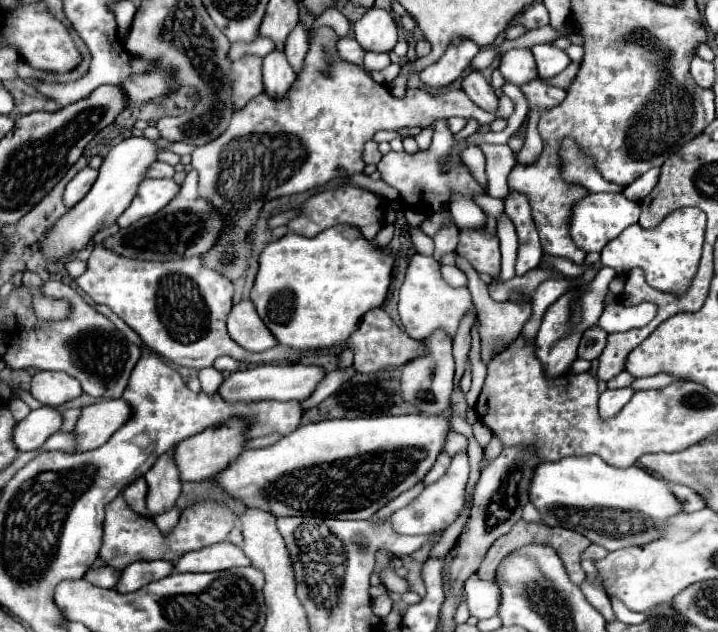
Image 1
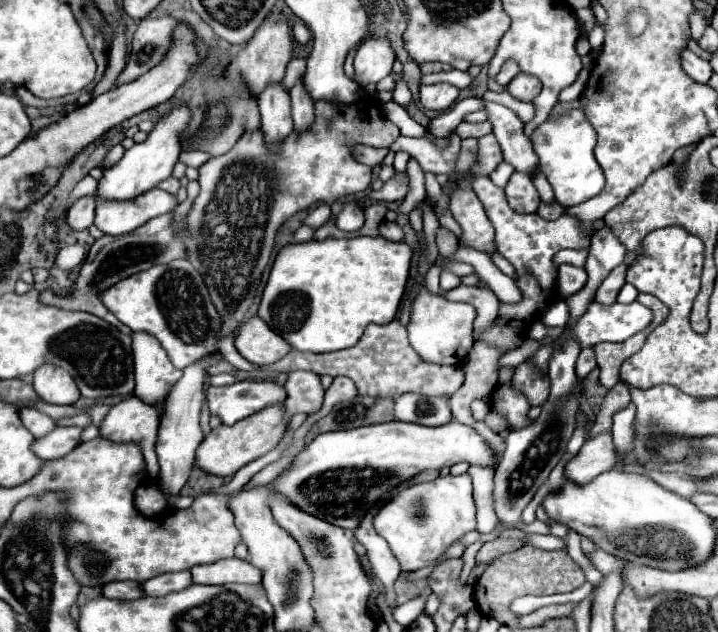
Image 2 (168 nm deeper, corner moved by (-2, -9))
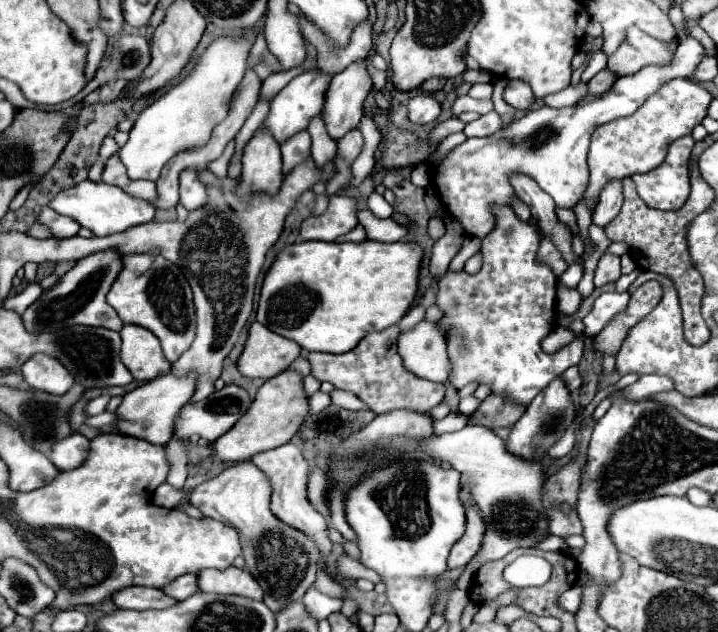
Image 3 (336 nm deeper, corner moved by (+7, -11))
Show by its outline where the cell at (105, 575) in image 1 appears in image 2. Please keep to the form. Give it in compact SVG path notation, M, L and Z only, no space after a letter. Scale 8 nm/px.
M132 580L110 582L110 584L102 586L102 596L118 598L118 600L136 600L142 596L142 590L140 590L140 584L132 582Z

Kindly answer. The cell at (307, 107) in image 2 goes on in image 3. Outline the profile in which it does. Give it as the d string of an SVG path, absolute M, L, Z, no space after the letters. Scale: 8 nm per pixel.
M299 132L281 146L283 154L283 174L287 176L295 166L303 164L311 156L311 136L309 132Z

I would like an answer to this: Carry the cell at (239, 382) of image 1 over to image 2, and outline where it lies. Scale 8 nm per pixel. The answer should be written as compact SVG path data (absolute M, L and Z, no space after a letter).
M242 380L230 386L210 386L206 390L210 412L220 416L222 424L236 424L272 404L284 404L286 390L274 380Z

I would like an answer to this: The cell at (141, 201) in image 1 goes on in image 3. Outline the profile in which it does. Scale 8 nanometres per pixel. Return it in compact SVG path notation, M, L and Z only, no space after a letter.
M91 180L79 182L73 188L61 190L53 198L53 202L49 202L49 206L57 214L69 216L77 224L81 224L83 228L89 228L95 236L117 234L117 232L123 232L123 230L127 230L131 226L151 222L153 216L155 216L155 208L147 200L137 200L137 198L129 196L127 192L123 192L117 186L109 186L105 182L91 182Z

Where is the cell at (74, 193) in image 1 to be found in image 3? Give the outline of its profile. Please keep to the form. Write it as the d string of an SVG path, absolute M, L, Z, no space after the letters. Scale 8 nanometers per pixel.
M45 206L45 208L39 212L37 222L39 222L39 224L45 224L45 226L51 230L53 238L71 238L71 236L75 236L75 234L79 232L79 228L81 228L75 220L65 218L65 216L53 212L49 206Z

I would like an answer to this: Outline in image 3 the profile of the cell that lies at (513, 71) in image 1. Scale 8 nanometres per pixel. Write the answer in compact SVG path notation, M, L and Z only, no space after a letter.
M509 80L503 98L509 106L513 106L515 110L529 110L531 104L535 102L535 96L529 88L529 84L525 84L523 80Z

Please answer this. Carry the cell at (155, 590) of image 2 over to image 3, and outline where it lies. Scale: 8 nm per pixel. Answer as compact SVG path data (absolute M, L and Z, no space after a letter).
M185 574L185 576L173 580L169 586L163 588L163 592L175 600L185 600L185 598L193 596L193 592L201 592L201 588L197 584L197 574Z

